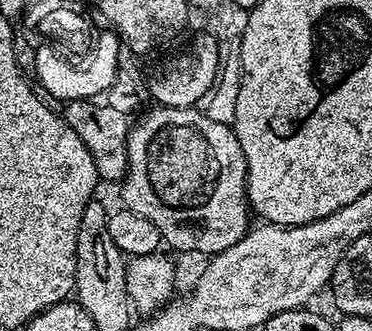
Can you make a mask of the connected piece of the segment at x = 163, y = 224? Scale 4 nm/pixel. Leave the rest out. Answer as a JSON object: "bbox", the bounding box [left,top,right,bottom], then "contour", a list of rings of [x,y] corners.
{"bbox":[120,107,250,253],"contour":[[[152,107],[137,125],[135,122],[129,128],[128,172],[120,187],[123,208],[142,215],[142,219],[150,219],[150,223],[158,227],[163,244],[173,245],[184,253],[221,253],[234,247],[250,228],[248,168],[236,130],[230,125],[214,123],[207,112],[196,107]]]}

